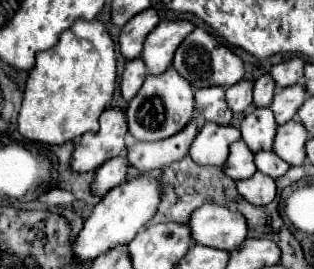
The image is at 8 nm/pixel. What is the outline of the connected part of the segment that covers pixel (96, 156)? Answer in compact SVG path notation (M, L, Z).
M108 107L100 115L100 129L84 133L72 153L72 171L86 173L98 169L110 157L126 151L124 137L128 133L126 111L120 107Z

